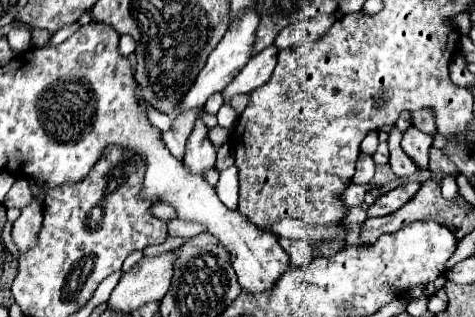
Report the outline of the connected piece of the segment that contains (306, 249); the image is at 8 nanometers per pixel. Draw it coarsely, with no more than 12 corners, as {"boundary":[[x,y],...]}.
{"boundary":[[281,237],[290,265],[308,265],[313,249],[307,241]]}

